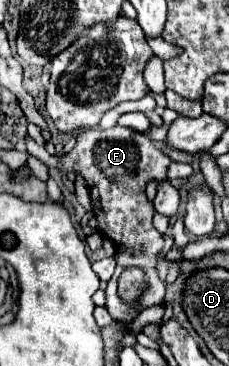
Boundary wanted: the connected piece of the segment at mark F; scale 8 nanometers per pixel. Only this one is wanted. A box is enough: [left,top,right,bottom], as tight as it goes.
[25,127,171,325]

